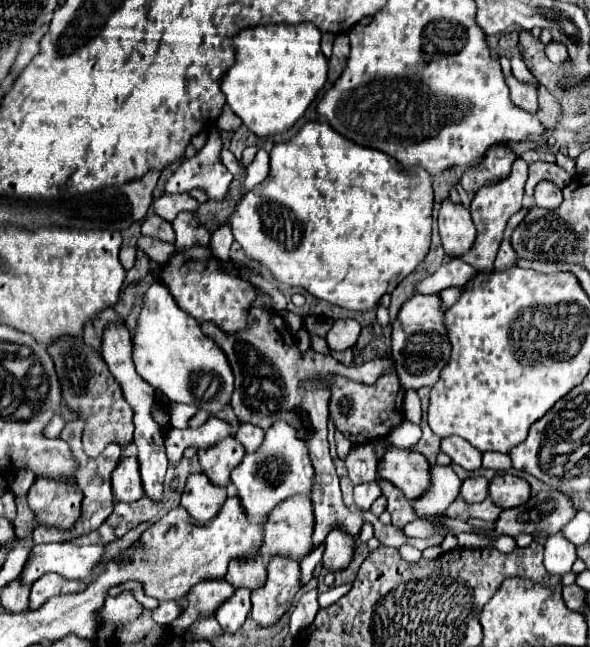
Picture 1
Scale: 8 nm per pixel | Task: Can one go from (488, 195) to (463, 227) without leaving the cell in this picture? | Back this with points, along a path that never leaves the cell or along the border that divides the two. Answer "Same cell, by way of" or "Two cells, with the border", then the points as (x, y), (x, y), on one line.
Two cells, with the border (460, 257), (472, 251), (477, 239), (477, 227), (475, 226), (473, 219), (471, 218), (470, 209)

